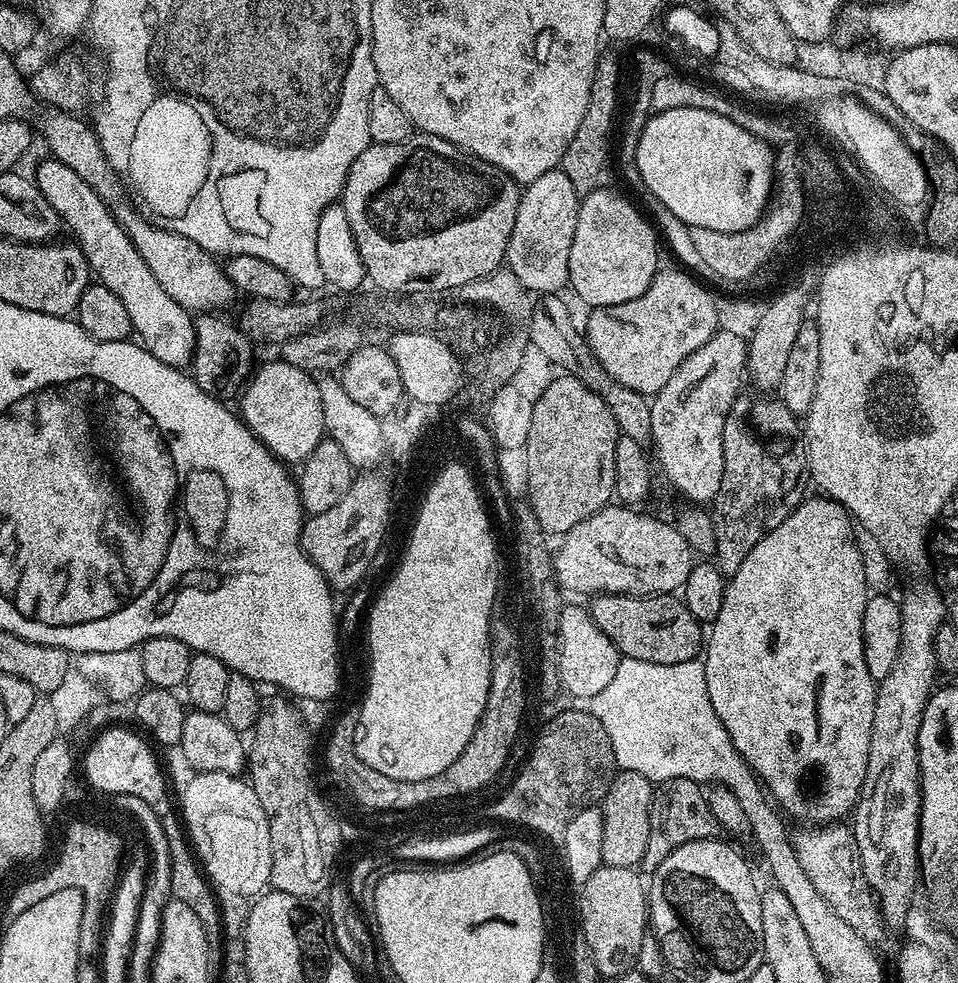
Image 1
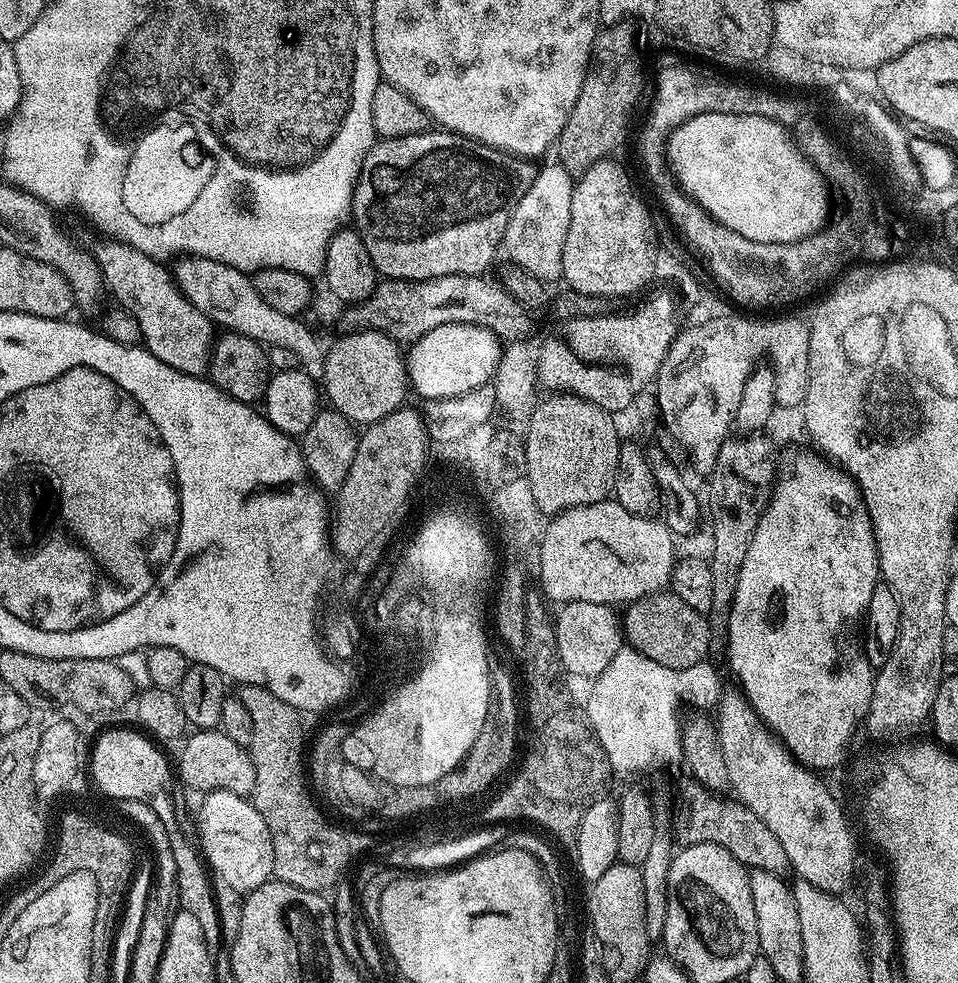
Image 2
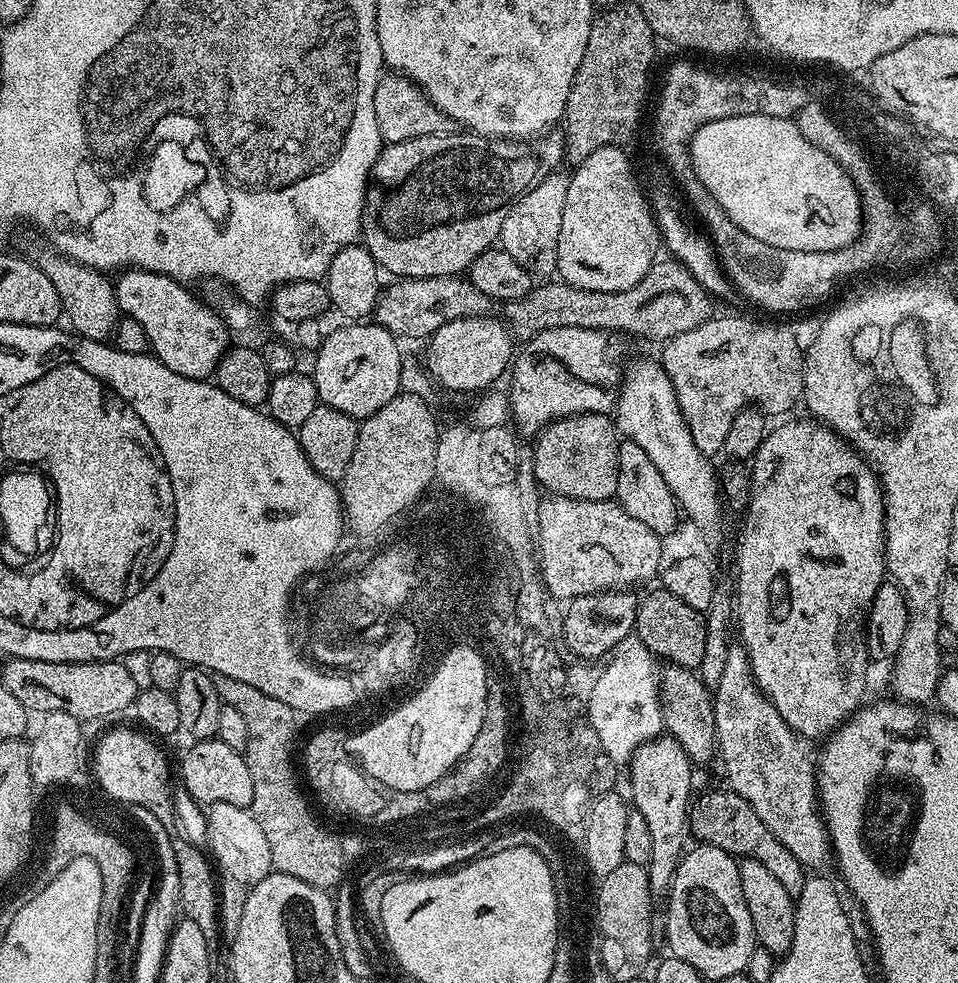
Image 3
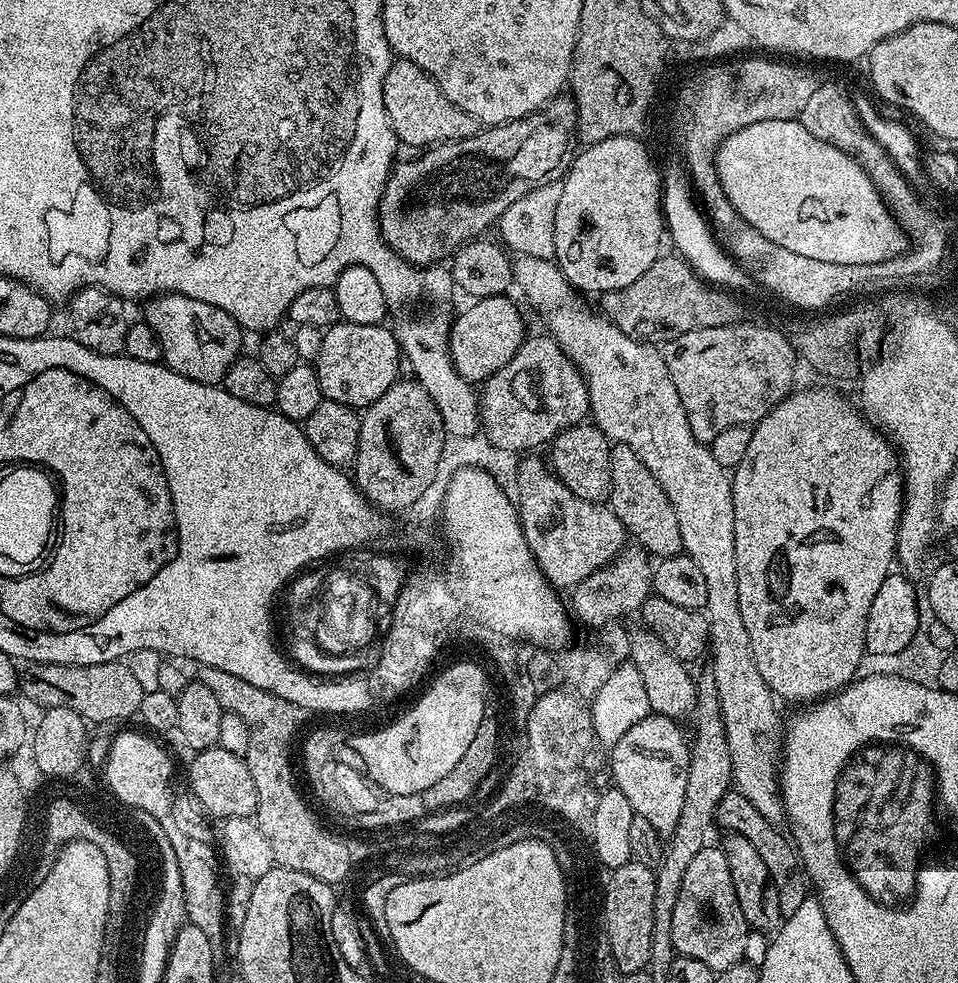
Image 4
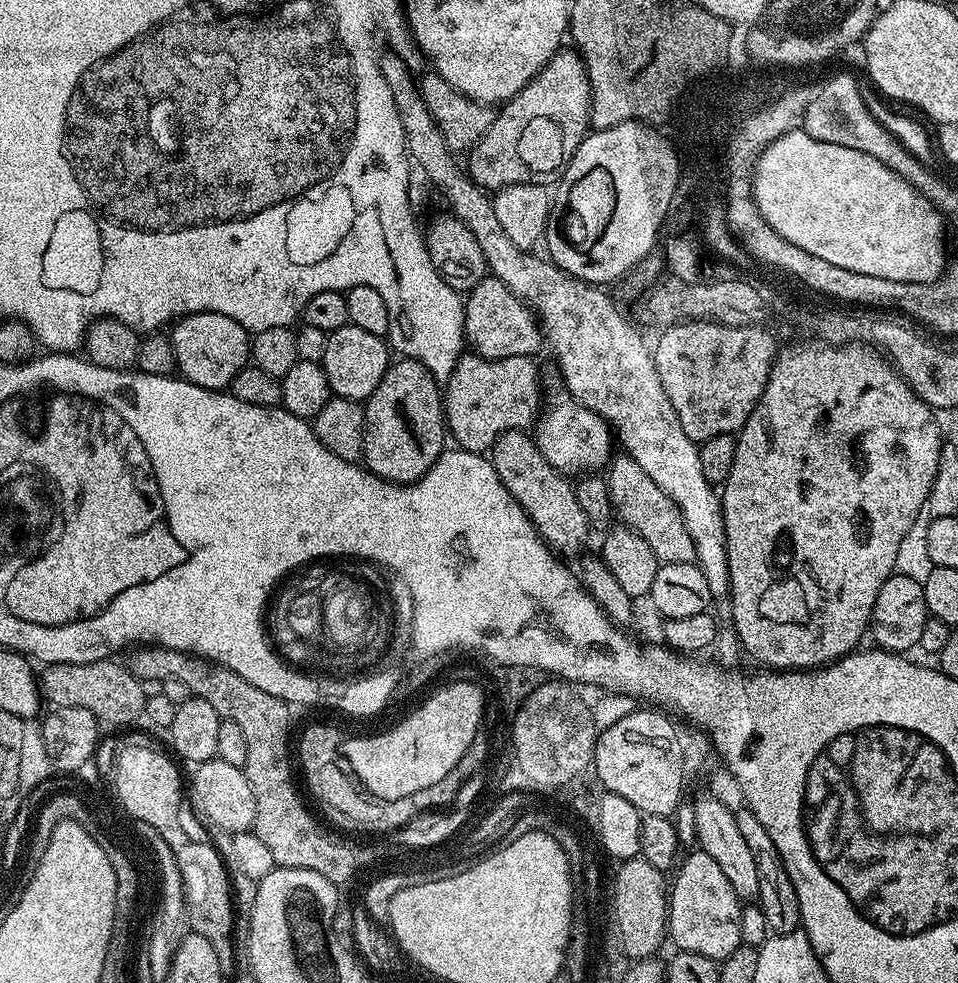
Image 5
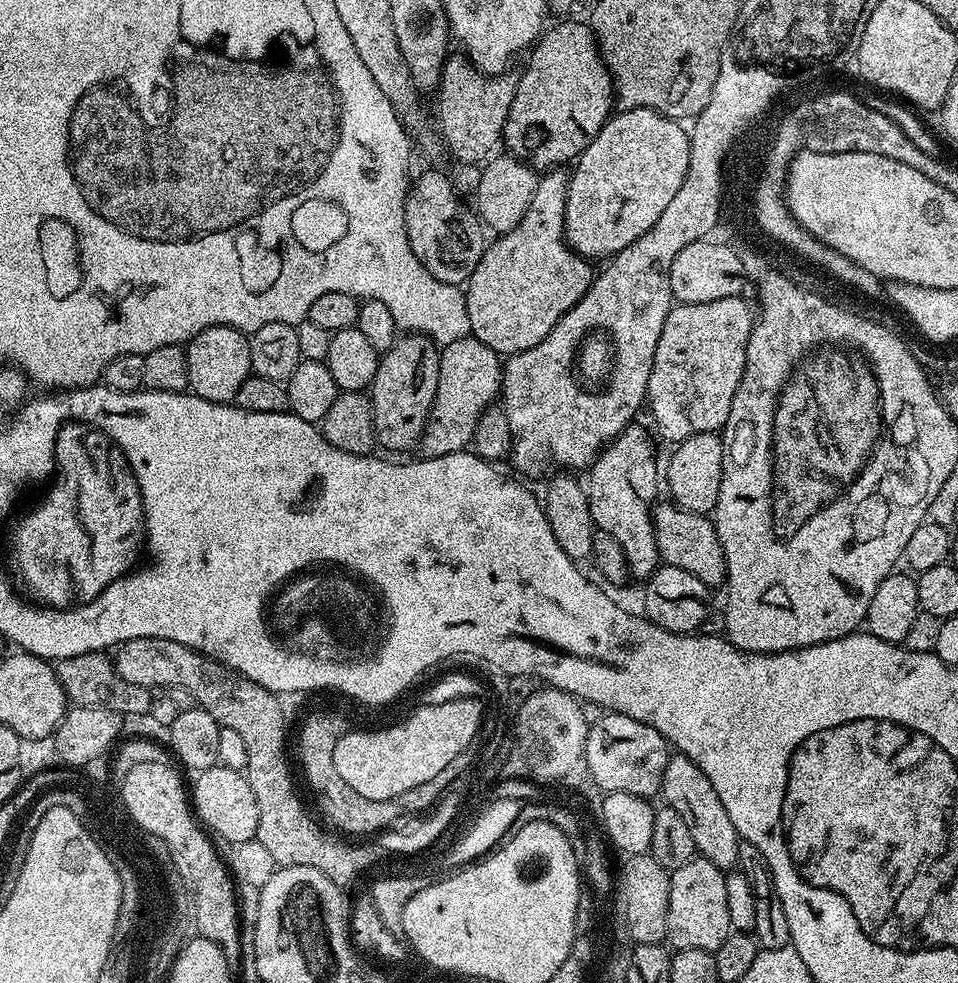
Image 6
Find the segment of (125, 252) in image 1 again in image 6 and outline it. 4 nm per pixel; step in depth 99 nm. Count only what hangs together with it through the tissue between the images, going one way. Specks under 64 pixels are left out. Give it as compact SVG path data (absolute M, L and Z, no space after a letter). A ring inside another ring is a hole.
M210 326L189 340L188 353L188 388L202 398L215 404L231 404L238 394L238 386L253 375L250 362L249 337L230 326Z

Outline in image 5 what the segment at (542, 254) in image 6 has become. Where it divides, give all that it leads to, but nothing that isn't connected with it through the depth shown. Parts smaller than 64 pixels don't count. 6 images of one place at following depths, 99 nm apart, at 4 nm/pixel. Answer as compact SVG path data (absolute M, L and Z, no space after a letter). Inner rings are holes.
M491 274L478 282L464 300L464 338L475 355L487 360L532 356L540 344L542 348L542 329L536 313Z

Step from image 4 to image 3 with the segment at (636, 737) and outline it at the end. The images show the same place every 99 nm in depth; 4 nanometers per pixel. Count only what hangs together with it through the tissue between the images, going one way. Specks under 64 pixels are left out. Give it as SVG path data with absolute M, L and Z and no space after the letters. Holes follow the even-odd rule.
M661 734L654 740L648 740L633 753L630 767L630 795L635 811L646 818L651 835L650 862L646 866L650 878L650 890L653 897L664 898L672 887L672 879L676 867L680 865L680 857L686 851L684 835L690 832L690 801L693 799L692 759L682 750L676 739Z

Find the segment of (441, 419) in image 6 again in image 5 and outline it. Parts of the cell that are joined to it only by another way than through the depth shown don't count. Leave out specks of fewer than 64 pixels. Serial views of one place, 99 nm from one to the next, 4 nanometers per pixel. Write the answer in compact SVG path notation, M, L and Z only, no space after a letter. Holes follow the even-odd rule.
M475 354L461 355L450 378L443 385L442 399L447 431L451 439L453 436L460 443L457 445L463 451L487 453L498 437L515 428L528 430L535 425L542 411L542 392L540 396L540 372L534 361L532 356L487 360Z

